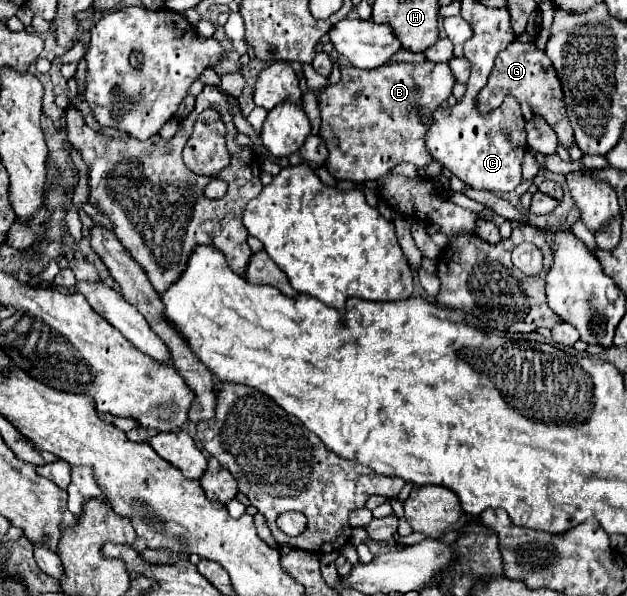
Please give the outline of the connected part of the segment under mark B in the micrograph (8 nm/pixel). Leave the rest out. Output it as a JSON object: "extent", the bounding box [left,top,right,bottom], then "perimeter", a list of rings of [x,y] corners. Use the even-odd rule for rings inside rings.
{"extent":[317,56,455,184],"perimeter":[[[339,56],[341,80],[335,86],[321,88],[317,104],[321,110],[319,136],[327,142],[329,158],[325,162],[335,180],[361,184],[385,176],[393,166],[411,162],[425,168],[433,158],[425,146],[425,134],[431,128],[433,112],[451,96],[455,76],[447,64],[383,64],[375,70],[359,70]]]}

